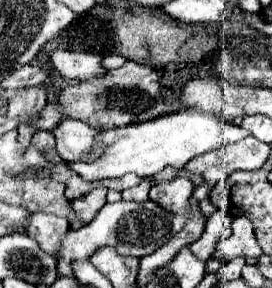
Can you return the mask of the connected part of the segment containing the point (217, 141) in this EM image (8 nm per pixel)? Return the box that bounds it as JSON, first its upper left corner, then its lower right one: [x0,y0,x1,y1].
[67,110,249,182]

